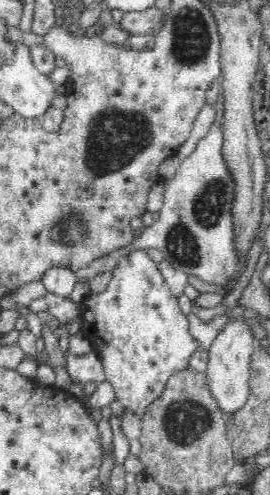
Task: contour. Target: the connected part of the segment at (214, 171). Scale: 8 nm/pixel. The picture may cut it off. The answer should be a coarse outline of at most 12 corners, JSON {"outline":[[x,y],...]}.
{"outline":[[212,125],[165,183],[159,220],[76,271],[133,252],[219,284],[231,274],[231,176]]}

